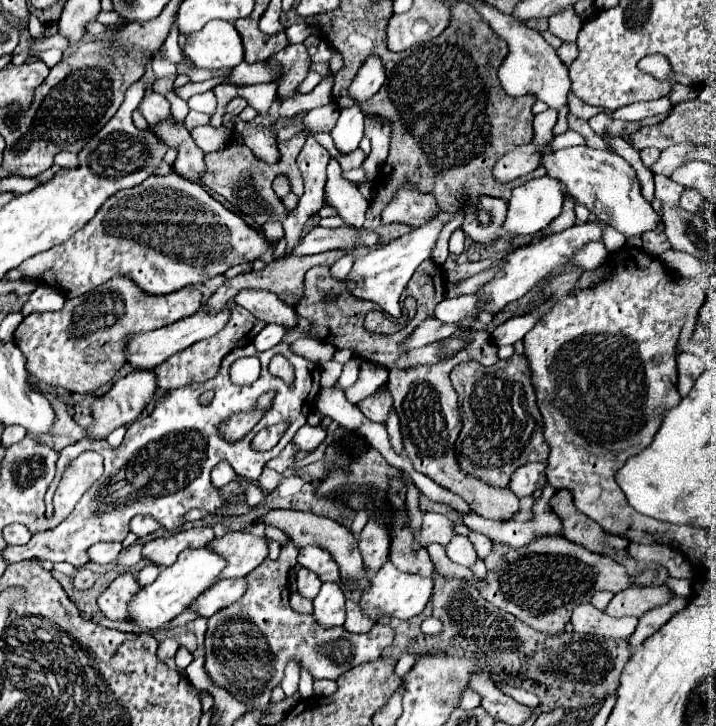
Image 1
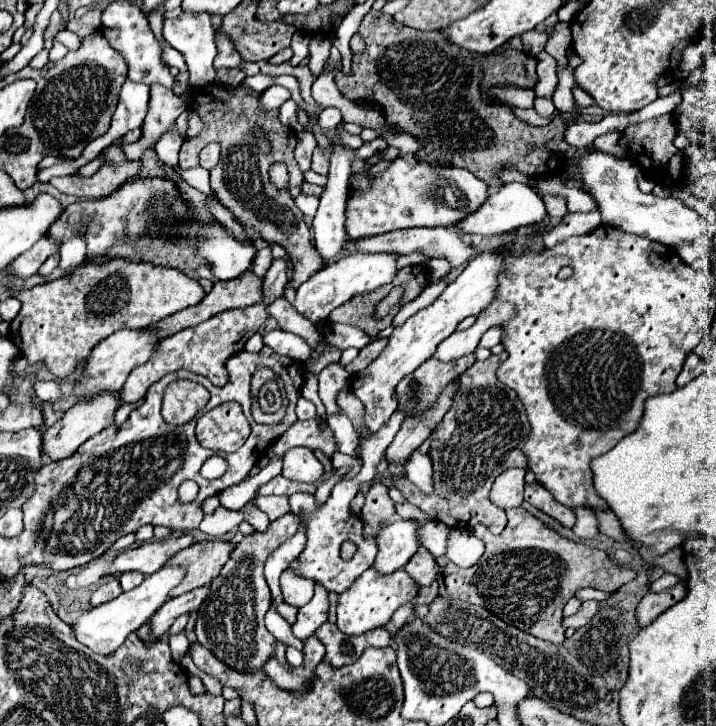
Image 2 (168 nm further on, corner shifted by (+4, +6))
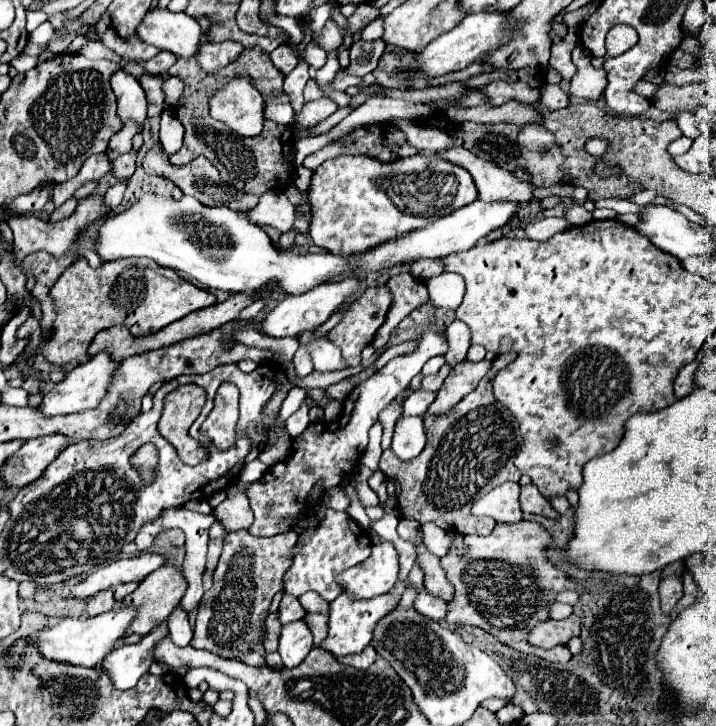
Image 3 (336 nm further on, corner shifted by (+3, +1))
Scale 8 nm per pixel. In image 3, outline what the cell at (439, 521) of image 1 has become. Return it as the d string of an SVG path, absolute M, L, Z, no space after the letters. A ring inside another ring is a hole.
M381 543L373 547L373 553L363 563L337 575L337 583L353 599L371 599L389 593L399 575L397 551L391 543Z

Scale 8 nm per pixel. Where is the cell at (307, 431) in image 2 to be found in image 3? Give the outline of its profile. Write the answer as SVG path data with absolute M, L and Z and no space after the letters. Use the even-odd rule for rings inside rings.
M423 325L419 351L415 351L415 355L393 359L381 371L361 381L345 399L345 413L337 421L333 423L315 421L303 431L303 435L293 439L291 455L285 461L275 463L271 469L265 471L265 475L259 481L247 487L245 493L249 497L249 505L255 517L253 525L247 531L257 537L271 537L289 531L291 521L309 511L309 497L319 481L323 481L323 491L327 491L349 479L357 467L357 463L353 461L357 461L367 447L369 429L377 423L377 415L397 397L397 393L401 393L409 385L409 381L421 371L429 357L445 353L447 339L437 333L435 325Z

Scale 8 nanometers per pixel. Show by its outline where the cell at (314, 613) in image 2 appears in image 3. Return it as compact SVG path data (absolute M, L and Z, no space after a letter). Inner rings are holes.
M303 619L283 627L279 637L279 655L285 669L293 669L299 663L303 663L303 659L309 655L311 649L313 649L313 635Z

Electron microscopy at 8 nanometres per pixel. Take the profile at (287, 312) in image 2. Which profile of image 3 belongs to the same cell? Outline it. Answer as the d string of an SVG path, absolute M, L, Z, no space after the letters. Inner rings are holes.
M303 333L299 341L309 343L311 359L317 371L339 371L349 367L347 361L343 359L339 347L335 347L329 339L315 339L313 333Z

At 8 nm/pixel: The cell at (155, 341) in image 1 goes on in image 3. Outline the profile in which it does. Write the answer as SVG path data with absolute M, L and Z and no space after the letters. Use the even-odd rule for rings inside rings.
M103 353L95 355L91 361L77 365L61 383L57 383L49 393L45 393L37 411L43 417L57 417L57 415L71 415L71 413L79 413L79 411L95 407L95 403L103 399L107 391L107 383L111 381L111 375L115 373L117 367L119 363L115 363L111 355L103 355Z

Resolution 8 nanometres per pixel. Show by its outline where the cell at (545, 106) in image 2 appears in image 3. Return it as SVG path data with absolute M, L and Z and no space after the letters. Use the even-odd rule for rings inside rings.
M545 83L541 87L541 99L539 99L541 105L545 107L551 107L551 109L563 109L569 105L569 95L561 91L559 85L549 85Z

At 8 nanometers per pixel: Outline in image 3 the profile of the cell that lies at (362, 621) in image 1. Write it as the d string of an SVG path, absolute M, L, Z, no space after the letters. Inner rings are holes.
M305 593L299 597L299 603L307 613L327 613L327 601L323 601L321 595L315 593Z

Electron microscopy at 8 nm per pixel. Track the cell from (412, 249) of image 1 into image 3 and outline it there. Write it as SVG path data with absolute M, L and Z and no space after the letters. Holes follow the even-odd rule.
M345 277L343 281L323 283L321 287L315 287L303 295L289 295L279 305L275 305L269 313L265 313L265 317L261 319L259 333L279 339L279 337L289 337L289 335L299 337L305 331L315 331L319 325L323 325L331 317L331 313L337 307L341 307L353 293L359 291L359 285L361 283L357 277Z

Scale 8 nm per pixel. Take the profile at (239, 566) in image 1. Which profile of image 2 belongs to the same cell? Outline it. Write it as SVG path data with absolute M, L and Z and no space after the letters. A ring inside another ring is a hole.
M204 540L204 542L194 542L190 548L174 554L174 558L168 564L190 566L190 574L186 574L186 578L174 588L172 596L180 596L198 586L210 584L220 574L222 566L226 564L226 558L230 558L232 550L234 550L234 542Z

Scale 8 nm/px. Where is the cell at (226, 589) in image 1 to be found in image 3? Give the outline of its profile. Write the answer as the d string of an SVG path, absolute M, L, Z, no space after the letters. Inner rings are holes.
M161 623L159 627L155 627L151 635L145 635L141 643L121 645L101 661L99 667L109 675L115 689L125 691L135 687L135 683L141 679L141 675L147 673L153 661L151 647L155 647L155 643L165 635L167 635L167 623Z

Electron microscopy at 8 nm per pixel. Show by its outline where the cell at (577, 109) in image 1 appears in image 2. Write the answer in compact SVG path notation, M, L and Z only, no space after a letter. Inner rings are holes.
M558 22L548 38L548 44L546 44L546 52L550 56L556 58L558 62L558 68L564 70L568 66L568 58L566 58L566 50L570 48L572 44L572 36L570 36L570 26L566 22Z

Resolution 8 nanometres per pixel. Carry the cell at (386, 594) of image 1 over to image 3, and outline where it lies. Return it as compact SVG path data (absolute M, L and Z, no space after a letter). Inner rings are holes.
M387 593L379 595L375 599L363 599L355 603L355 599L347 599L347 595L339 595L335 601L329 603L329 621L327 621L327 637L321 641L321 649L329 651L335 657L345 657L345 655L355 655L361 653L369 641L371 641L371 627L375 627L377 619L393 611L393 607L399 603L399 597Z

